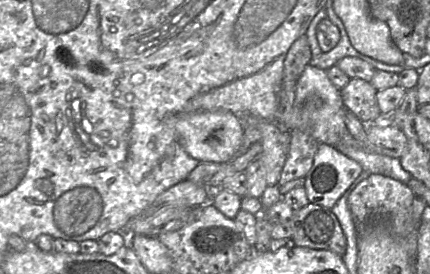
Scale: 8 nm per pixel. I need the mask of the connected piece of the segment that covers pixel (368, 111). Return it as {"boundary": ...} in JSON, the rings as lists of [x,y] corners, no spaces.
{"boundary":[[[359,78],[350,79],[347,85],[340,89],[340,95],[345,109],[356,115],[362,123],[372,123],[381,115],[381,111],[376,100],[376,93],[377,90],[370,82]]]}

